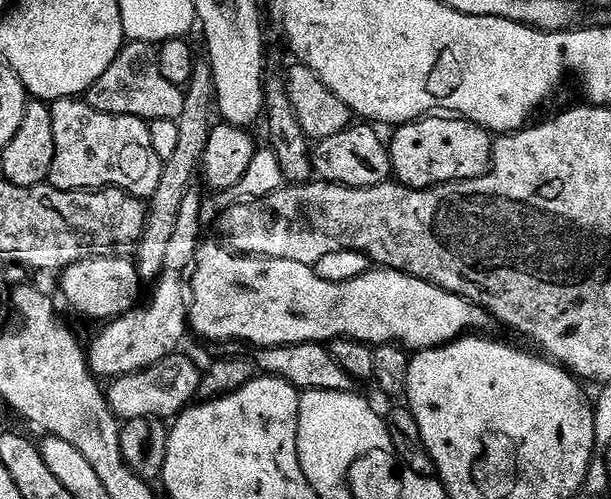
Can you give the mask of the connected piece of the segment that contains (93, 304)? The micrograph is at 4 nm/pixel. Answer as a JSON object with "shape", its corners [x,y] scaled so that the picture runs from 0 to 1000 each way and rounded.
{"shape":[[[177,507],[169,515],[131,519],[103,537],[105,553],[98,559],[98,583],[105,599],[131,631],[144,639],[182,643],[191,631],[211,621],[223,581],[232,573],[232,561],[223,549],[223,531],[214,517],[188,519],[188,509]]]}

